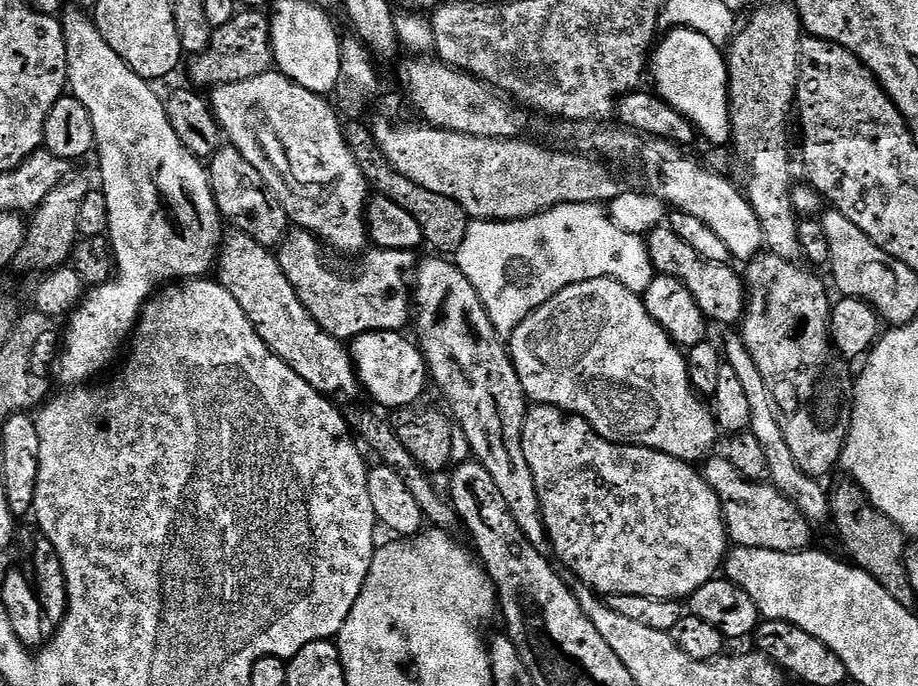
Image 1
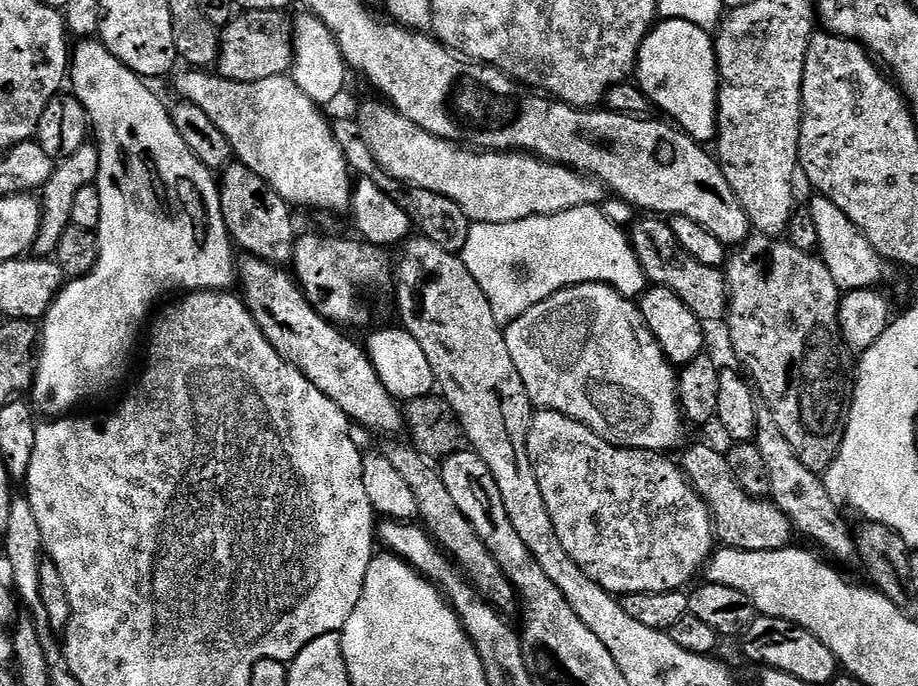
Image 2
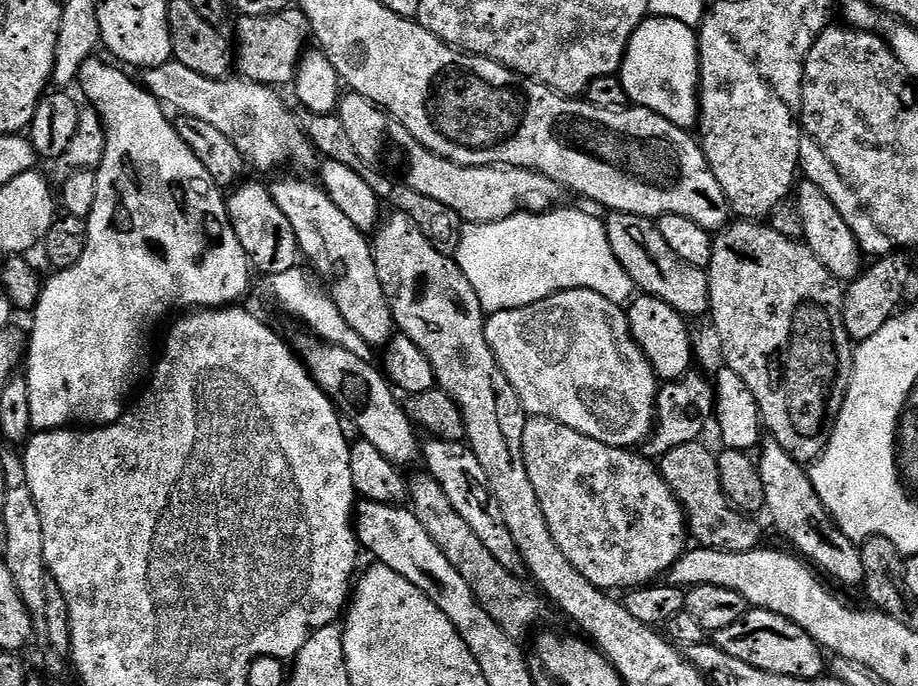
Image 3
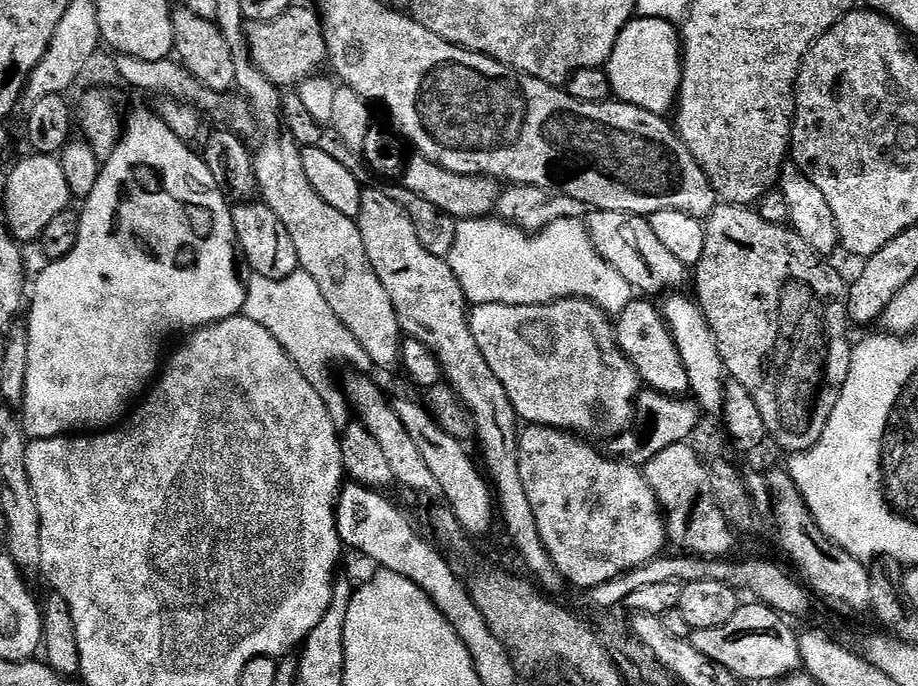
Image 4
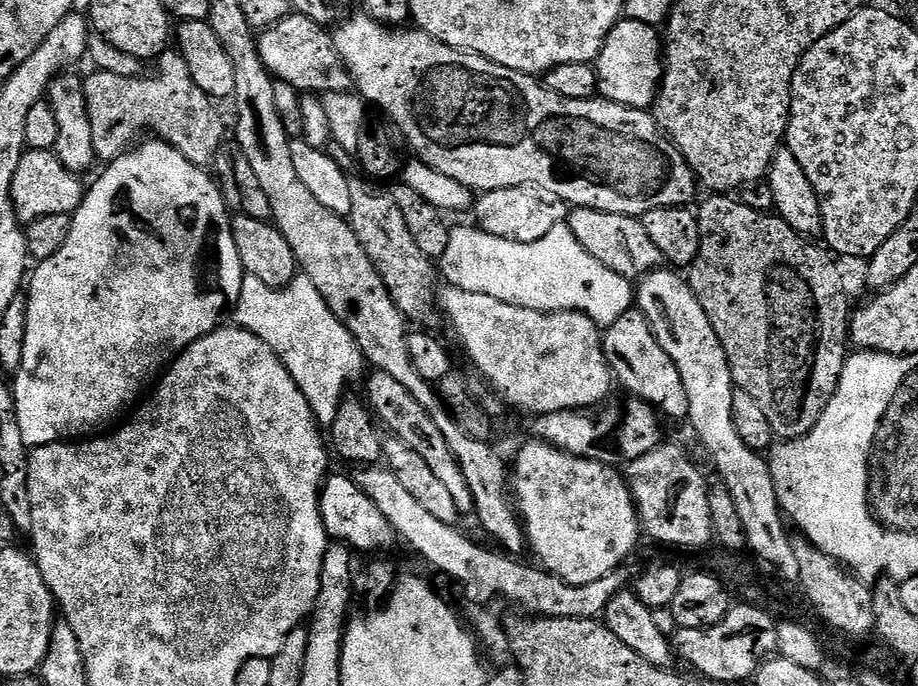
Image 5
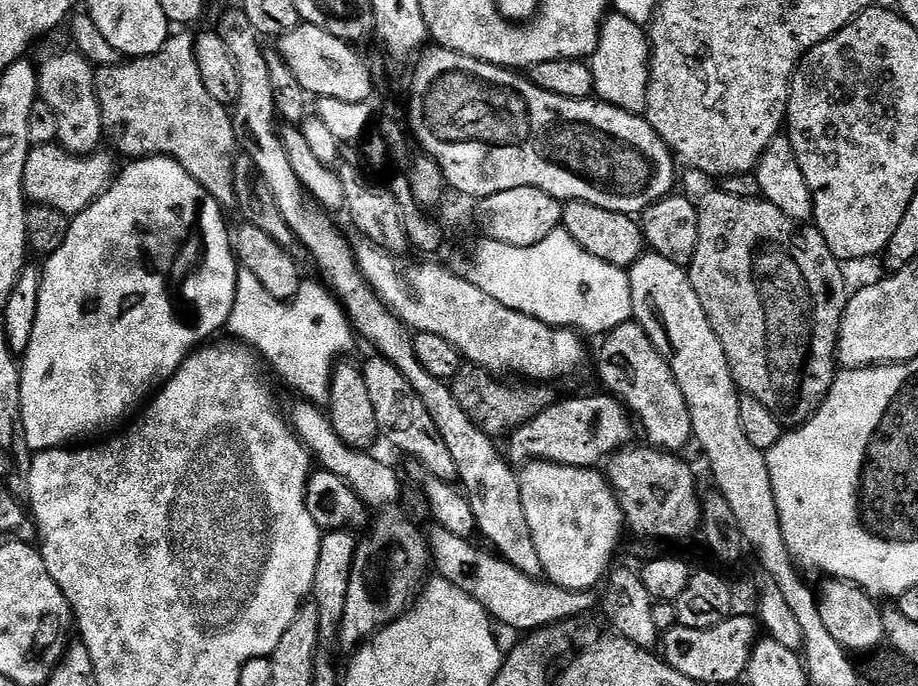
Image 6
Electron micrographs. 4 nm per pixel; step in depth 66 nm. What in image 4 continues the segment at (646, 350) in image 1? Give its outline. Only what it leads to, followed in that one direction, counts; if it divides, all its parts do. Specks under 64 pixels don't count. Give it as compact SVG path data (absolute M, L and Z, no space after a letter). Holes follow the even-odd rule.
M575 298L526 306L477 304L468 321L482 358L494 370L494 378L502 382L525 425L540 424L543 428L607 438L632 427L642 381L616 345L609 313L597 304Z

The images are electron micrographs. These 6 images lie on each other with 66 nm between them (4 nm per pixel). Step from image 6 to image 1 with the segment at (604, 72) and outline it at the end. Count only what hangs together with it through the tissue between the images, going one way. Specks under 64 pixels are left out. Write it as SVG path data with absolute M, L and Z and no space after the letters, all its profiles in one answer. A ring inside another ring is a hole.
M673 28L659 37L650 53L650 80L656 95L661 96L678 114L682 114L712 146L727 145L732 138L732 121L728 106L728 61L721 45L714 43L706 34L698 34L693 28Z

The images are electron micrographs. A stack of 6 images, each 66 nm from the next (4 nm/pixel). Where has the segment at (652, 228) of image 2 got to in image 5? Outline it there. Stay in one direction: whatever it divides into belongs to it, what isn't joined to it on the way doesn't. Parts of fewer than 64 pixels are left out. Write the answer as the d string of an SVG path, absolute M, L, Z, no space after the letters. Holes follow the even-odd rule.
M572 208L566 223L580 245L590 254L594 254L594 258L598 258L602 266L614 270L614 274L625 276L627 280L639 281L665 263L664 255L660 253L658 246L650 242L650 234L646 234L643 219L589 208Z

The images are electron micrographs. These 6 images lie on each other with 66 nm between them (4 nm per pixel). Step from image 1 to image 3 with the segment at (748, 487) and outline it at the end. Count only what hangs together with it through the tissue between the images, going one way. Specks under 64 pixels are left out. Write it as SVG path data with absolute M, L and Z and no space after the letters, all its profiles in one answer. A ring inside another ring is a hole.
M704 442L674 446L666 455L659 457L658 467L662 478L675 494L676 501L684 507L684 518L691 539L701 548L713 548L723 552L752 552L761 547L760 528L751 515L733 508L722 490L718 474L718 462L708 453Z

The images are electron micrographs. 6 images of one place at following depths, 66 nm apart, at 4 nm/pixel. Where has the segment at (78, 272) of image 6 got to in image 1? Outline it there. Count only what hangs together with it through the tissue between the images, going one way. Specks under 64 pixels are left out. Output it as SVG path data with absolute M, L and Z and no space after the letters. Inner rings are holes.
M75 10L65 11L62 16L64 25L64 41L66 42L66 66L68 67L68 88L71 95L78 98L78 102L82 102L82 106L86 106L86 110L90 110L90 122L94 122L94 134L96 135L95 151L100 152L100 180L104 183L102 187L102 195L106 202L106 210L108 211L108 226L106 235L109 244L112 246L112 254L114 257L114 279L111 282L95 285L80 301L78 307L71 313L72 321L68 324L68 333L65 331L62 336L62 351L58 356L58 376L60 372L60 380L64 386L84 386L92 380L116 355L120 352L120 347L129 343L130 337L135 333L136 325L139 321L140 314L144 310L145 304L152 299L154 293L161 286L167 286L173 282L183 282L185 280L195 280L204 278L213 271L214 265L218 260L220 251L220 241L222 239L222 231L220 232L220 224L222 225L222 217L216 199L212 193L212 187L208 181L208 169L194 154L190 154L190 150L186 150L186 146L182 146L182 142L178 142L178 134L174 134L174 126L170 126L170 118L164 109L164 100L155 92L153 85L149 81L143 80L138 74L134 74L134 70L130 70L130 66L126 66L126 62L122 62L122 58L118 58L118 54L114 54L114 50L110 50L110 42L106 42L106 38L102 38L102 34L98 30L95 19L91 15L85 14L83 11ZM100 315L104 315L104 321L101 324L92 324L92 320L96 320Z

